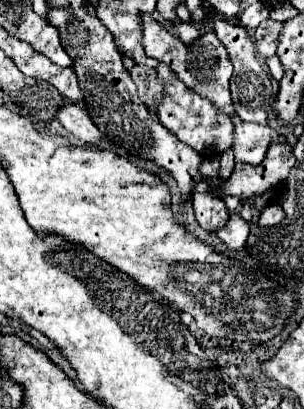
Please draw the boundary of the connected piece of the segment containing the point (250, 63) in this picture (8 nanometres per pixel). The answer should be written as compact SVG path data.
M217 18L213 22L213 32L221 40L221 44L227 48L229 60L233 64L233 76L231 76L231 98L237 116L243 122L257 122L267 124L267 84L271 84L269 74L263 70L261 62L255 56L255 42L249 36L245 26L239 24L227 24L227 20Z

